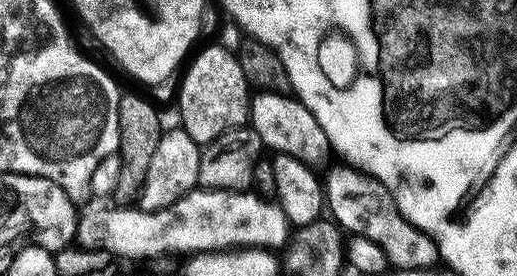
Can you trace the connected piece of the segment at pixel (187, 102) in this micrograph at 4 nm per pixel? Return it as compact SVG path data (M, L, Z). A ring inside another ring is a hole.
M221 45L213 46L204 48L198 56L195 54L189 60L189 63L191 62L190 68L188 68L188 63L188 66L185 68L185 71L187 70L186 76L181 76L176 96L178 115L182 118L182 123L180 123L181 130L186 131L188 137L192 137L192 141L196 141L200 145L212 142L216 137L220 137L226 131L231 131L234 127L243 126L250 118L252 88L244 77L244 69L240 69L240 61L237 54L224 49Z

